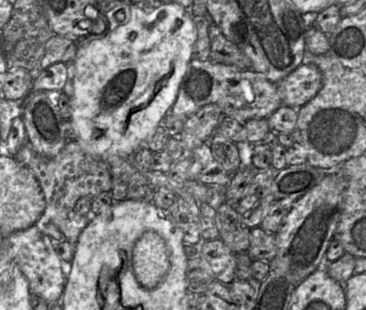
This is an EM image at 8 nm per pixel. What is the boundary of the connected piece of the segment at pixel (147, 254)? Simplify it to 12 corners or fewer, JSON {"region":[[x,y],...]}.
{"region":[[146,231],[133,248],[133,270],[145,289],[170,268],[166,241]]}

